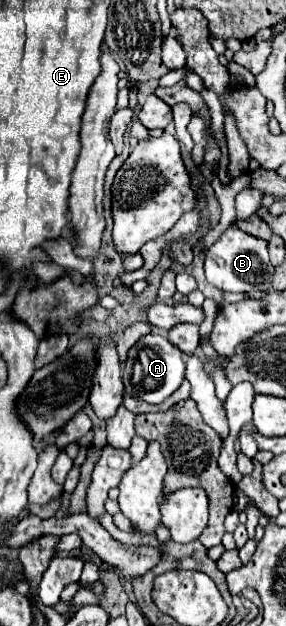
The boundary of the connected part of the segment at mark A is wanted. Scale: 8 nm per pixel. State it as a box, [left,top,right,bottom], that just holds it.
[123,333,185,403]

